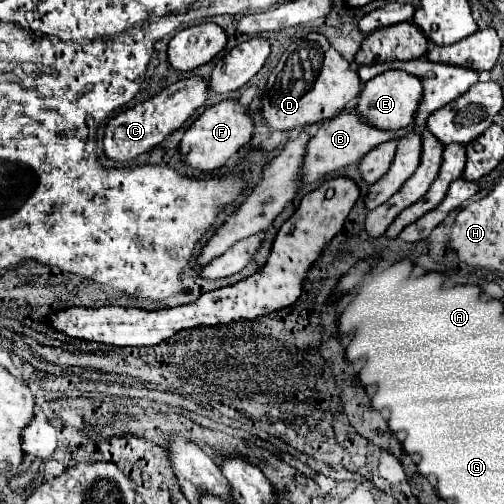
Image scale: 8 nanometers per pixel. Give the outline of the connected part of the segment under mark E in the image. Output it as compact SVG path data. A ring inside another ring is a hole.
M388 70L364 84L356 102L356 112L376 128L398 130L414 122L414 114L418 112L420 102L422 102L422 82L402 70Z

